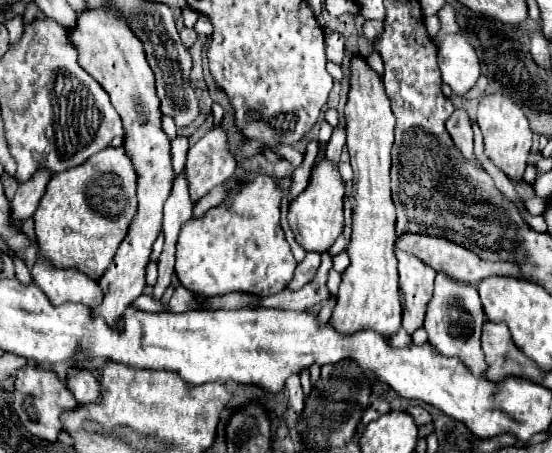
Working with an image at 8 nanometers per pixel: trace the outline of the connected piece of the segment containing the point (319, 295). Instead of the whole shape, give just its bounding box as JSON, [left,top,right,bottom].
[260,253,332,311]

